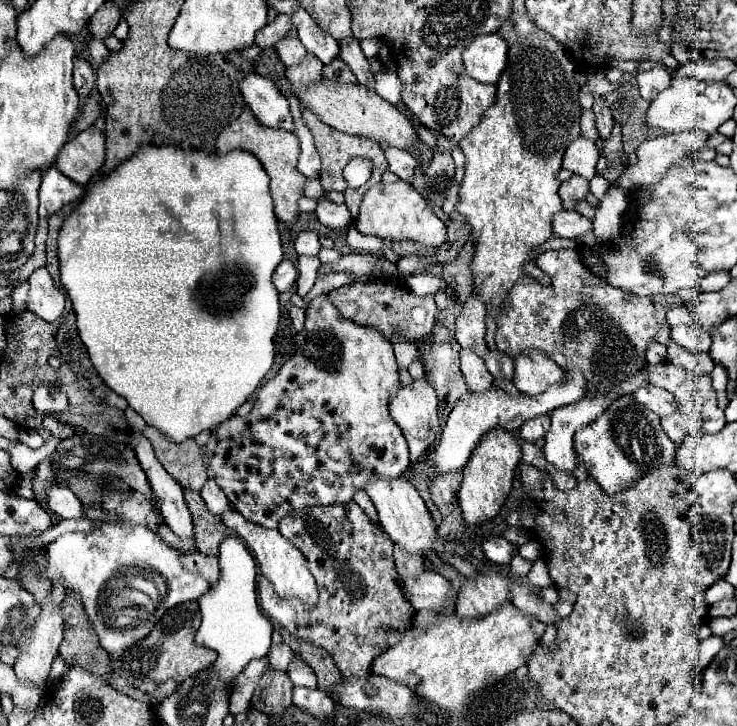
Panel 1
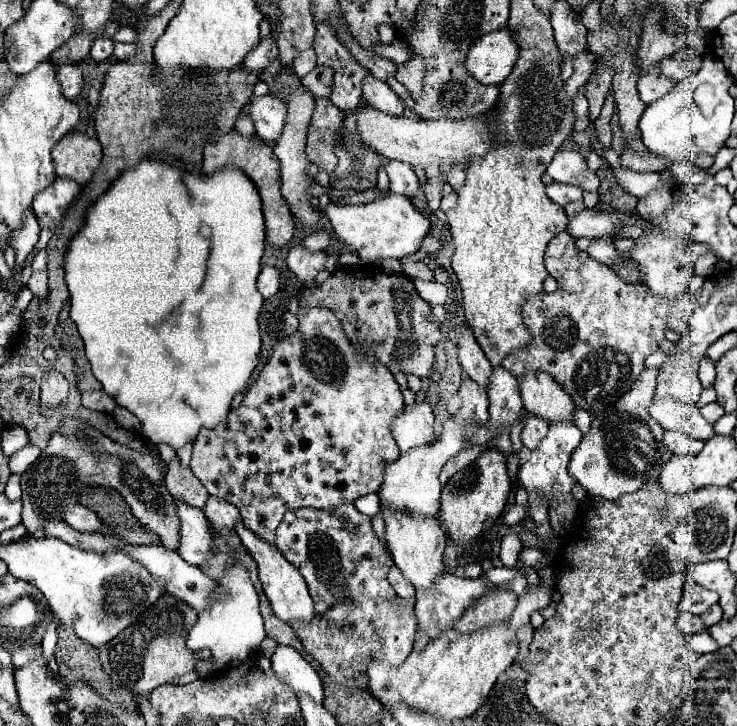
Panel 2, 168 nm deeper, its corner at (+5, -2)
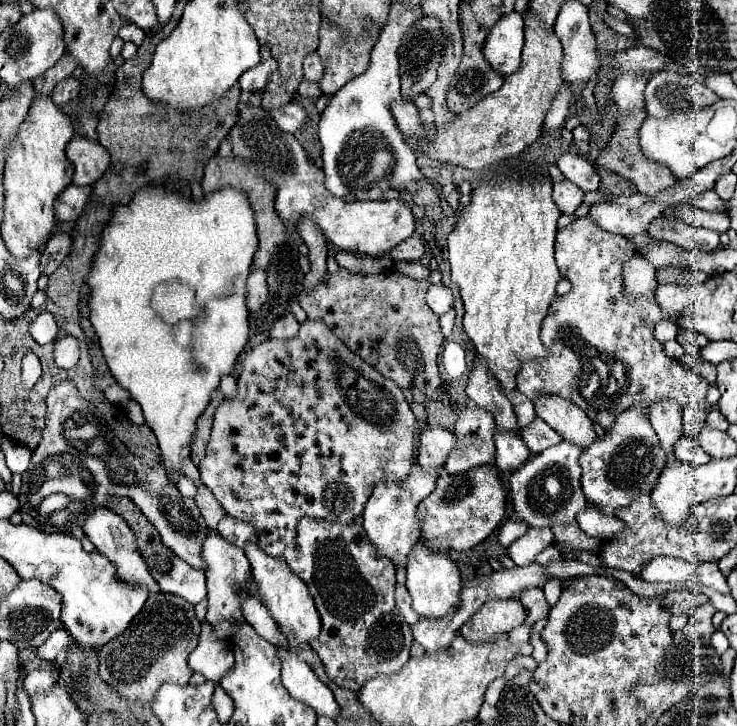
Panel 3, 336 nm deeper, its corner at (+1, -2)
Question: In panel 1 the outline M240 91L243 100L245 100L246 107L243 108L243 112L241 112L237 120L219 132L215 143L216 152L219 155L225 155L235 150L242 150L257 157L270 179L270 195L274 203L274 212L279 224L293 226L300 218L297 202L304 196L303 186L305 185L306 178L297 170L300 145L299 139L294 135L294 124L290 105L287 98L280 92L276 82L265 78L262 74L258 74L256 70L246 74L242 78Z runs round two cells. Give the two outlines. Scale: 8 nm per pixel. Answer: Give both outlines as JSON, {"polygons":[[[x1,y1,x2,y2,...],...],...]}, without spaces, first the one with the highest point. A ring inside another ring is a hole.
{"polygons":[[[255,70,242,78,240,91,246,106,261,125,294,132,290,105,276,82]],[[244,107,238,119,219,132,215,143,219,155,242,150,257,157,270,179,270,195,274,203,274,212,279,224,293,226,300,218,297,202,304,196,305,176,297,170,300,145,292,131,266,127,257,121,249,107]]]}

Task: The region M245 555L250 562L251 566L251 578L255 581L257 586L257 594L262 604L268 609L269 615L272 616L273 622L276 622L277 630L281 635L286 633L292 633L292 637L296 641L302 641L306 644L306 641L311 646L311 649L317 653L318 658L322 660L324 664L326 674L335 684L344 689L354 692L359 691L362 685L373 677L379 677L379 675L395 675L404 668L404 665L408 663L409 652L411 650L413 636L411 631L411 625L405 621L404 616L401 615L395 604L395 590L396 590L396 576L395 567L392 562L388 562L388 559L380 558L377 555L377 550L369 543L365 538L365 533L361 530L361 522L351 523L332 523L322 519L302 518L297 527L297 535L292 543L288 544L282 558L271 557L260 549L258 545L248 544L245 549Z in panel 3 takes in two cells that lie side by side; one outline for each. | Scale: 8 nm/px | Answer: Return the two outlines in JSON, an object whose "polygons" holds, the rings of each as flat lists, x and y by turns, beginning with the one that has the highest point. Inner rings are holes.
{"polygons":[[[302,518,297,527,297,535,288,544,284,562,299,575,315,601,320,614,322,630,316,640,308,643,324,664,326,674,335,684,354,692,362,685,379,675,395,675,408,663,413,636,411,625,405,621,395,604,396,576,395,567,388,559,380,558,377,550,365,538,361,522,332,523,322,519]],[[248,544,245,555,250,562,251,578,257,586,259,599,268,609,273,622,276,622,279,633,281,635,292,633,292,637,296,641,302,641,304,644,306,644,306,641,316,640,322,630,321,617,316,610,313,597,310,596,300,576,292,574,292,570,283,558,271,557,258,545]]]}

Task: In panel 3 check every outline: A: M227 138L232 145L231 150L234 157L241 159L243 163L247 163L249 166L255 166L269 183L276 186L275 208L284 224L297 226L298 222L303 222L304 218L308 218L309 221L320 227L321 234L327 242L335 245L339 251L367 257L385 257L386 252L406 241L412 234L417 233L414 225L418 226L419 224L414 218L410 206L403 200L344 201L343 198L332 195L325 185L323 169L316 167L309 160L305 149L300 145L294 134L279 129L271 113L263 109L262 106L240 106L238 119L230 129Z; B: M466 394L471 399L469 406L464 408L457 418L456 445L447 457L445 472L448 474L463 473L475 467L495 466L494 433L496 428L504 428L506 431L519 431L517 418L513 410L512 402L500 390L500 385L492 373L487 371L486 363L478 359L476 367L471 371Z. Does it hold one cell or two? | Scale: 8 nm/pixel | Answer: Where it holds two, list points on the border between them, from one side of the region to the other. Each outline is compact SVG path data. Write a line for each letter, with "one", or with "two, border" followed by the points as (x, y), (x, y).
A: one
B: two, border (470, 403), (472, 402), (483, 407), (492, 416), (497, 427)

